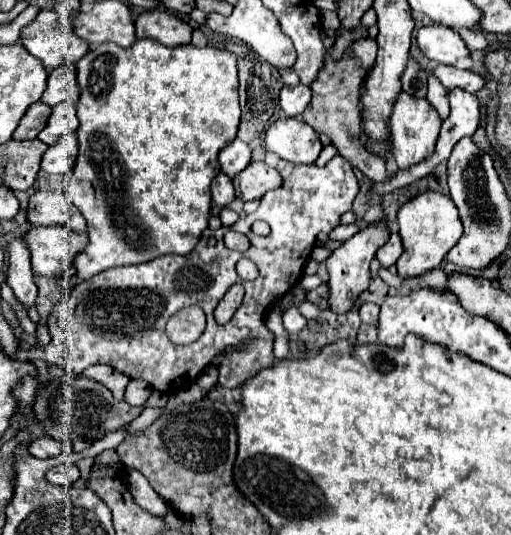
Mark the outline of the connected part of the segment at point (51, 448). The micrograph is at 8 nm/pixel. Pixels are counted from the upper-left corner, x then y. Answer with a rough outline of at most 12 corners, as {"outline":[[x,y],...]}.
{"outline":[[39,437],[29,445],[37,459],[57,457],[63,443],[53,437]]}

